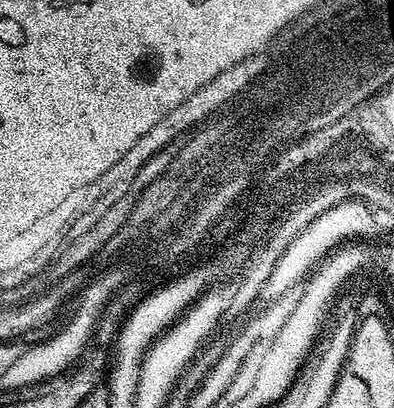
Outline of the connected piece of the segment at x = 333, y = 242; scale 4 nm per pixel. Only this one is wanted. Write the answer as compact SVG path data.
M358 199L351 201L340 201L330 211L322 211L318 219L312 223L292 243L278 263L274 264L274 271L266 278L262 287L260 297L264 299L275 299L286 294L295 284L304 284L310 274L331 254L341 248L348 240L351 233L369 233L373 229L372 217L368 216L367 210L361 206Z

